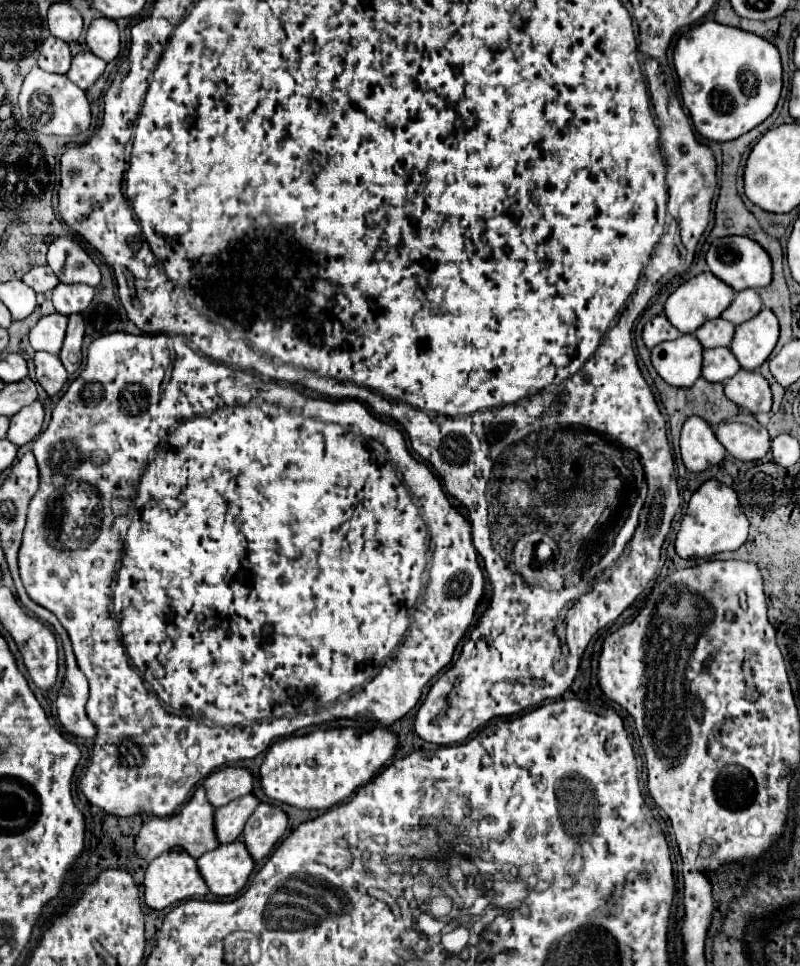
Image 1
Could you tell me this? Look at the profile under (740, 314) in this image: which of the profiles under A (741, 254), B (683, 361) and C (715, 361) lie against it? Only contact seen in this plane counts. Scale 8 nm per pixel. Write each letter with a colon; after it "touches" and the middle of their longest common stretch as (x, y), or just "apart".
A: touches (746, 289)
B: apart
C: apart

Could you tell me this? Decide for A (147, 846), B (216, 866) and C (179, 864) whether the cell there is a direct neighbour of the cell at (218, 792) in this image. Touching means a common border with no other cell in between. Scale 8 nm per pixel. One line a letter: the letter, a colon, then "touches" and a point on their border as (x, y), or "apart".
A: touches (206, 796)
B: apart
C: apart

